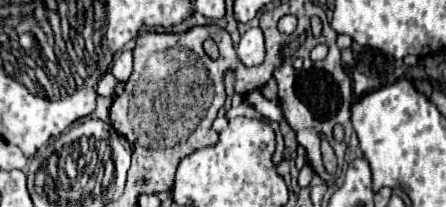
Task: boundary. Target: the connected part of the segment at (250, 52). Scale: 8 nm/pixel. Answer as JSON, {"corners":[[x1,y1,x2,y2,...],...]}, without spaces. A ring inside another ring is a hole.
{"corners":[[259,27,247,29,247,33,241,37,237,45,237,55,243,61,243,65,253,67,259,65,265,57,265,45,263,45,263,31]]}

